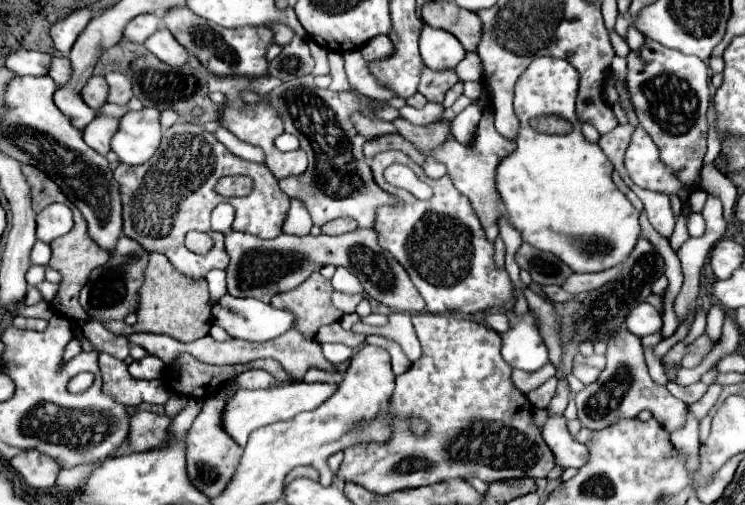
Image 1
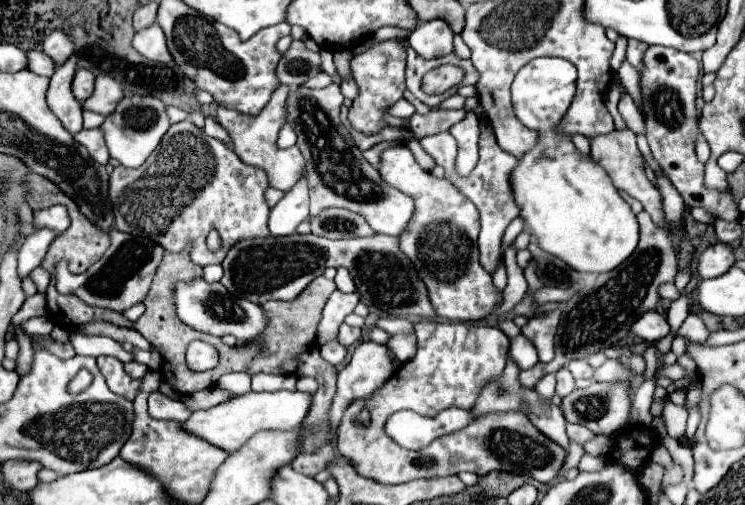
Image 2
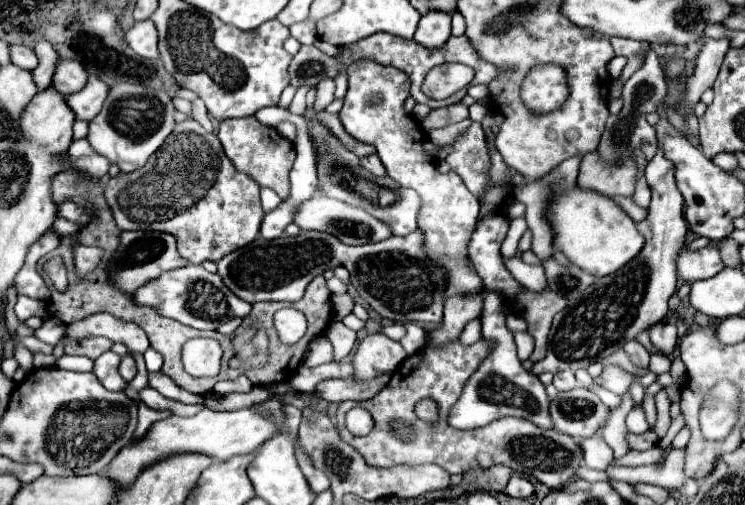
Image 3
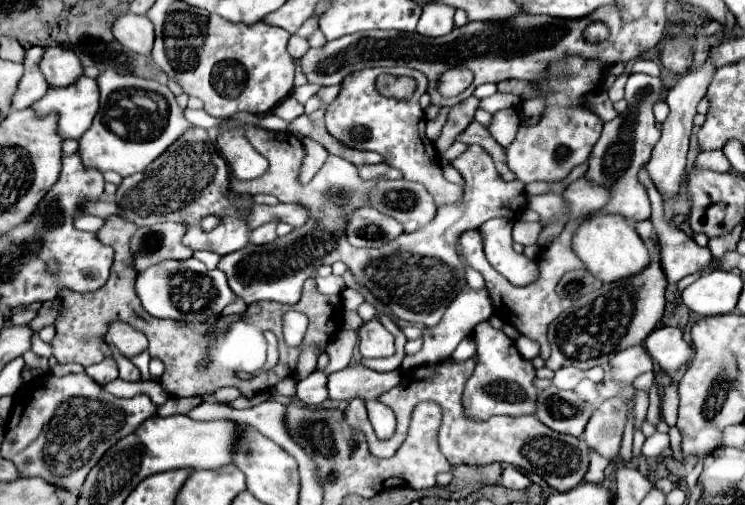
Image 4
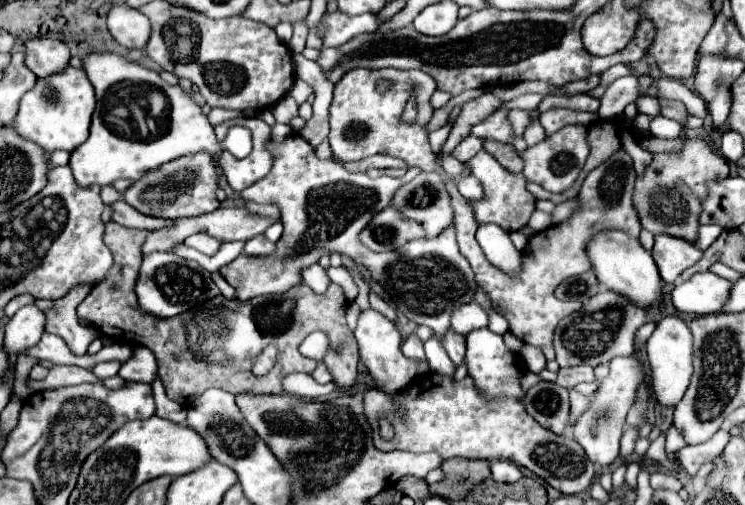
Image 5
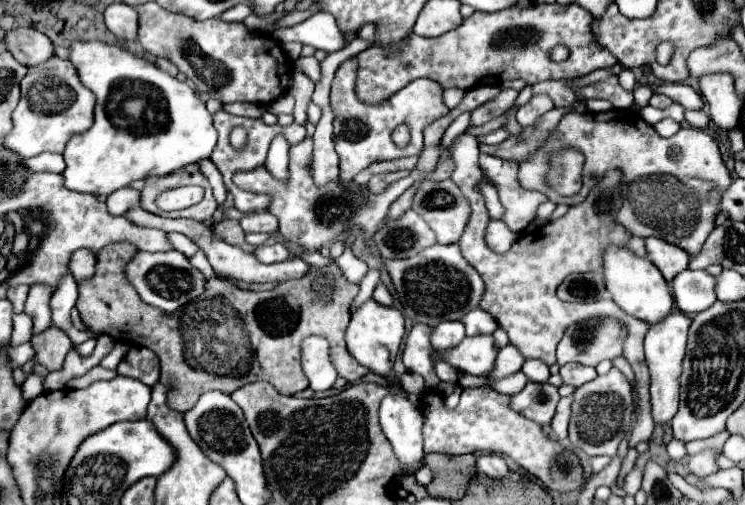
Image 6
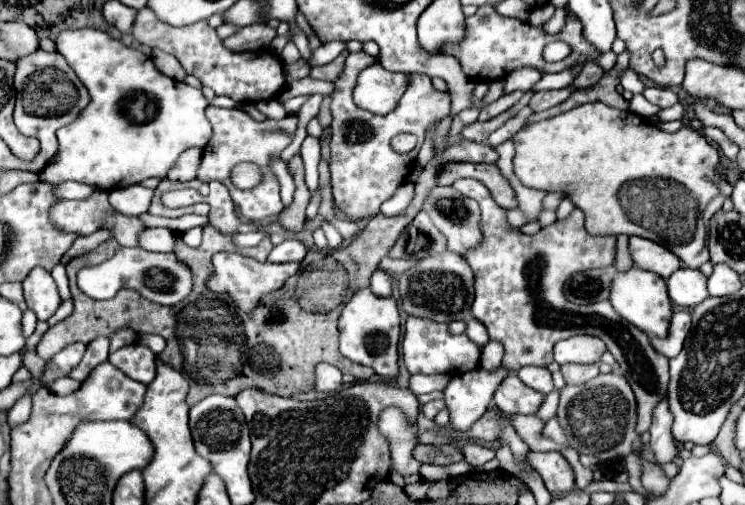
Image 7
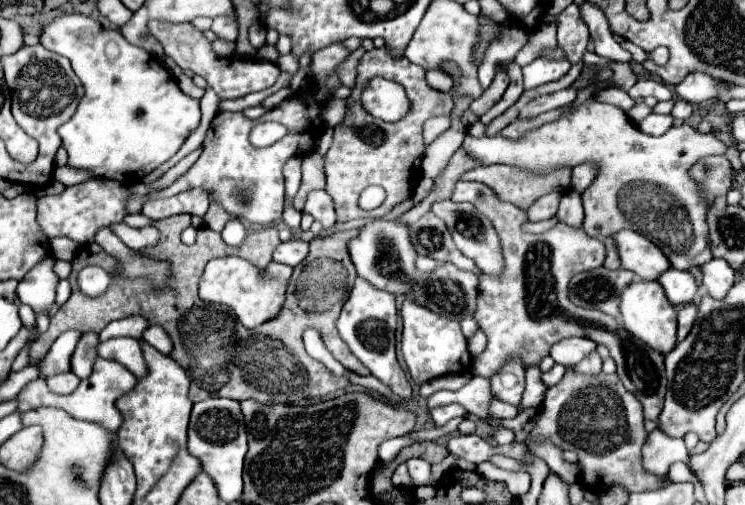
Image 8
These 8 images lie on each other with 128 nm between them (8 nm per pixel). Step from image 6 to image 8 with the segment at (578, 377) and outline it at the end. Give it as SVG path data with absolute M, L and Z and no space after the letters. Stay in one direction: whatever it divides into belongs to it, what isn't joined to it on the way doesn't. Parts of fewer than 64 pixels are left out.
M592 352L588 354L580 364L574 366L576 372L582 372L582 374L598 374L602 372L602 358L598 352Z

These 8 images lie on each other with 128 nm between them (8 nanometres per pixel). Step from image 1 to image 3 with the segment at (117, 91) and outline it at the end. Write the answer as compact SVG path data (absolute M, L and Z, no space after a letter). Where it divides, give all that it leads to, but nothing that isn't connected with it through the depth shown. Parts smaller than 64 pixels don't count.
M90 76L88 84L80 92L66 96L66 104L72 108L76 120L90 122L100 112L106 96L108 96L108 84L98 80L96 76Z

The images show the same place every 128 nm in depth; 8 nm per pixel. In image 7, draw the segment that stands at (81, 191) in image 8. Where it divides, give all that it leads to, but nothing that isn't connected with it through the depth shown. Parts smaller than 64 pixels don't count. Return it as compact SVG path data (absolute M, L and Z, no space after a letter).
M94 188L92 196L84 200L58 200L50 210L50 220L62 232L76 236L88 236L104 226L108 214L114 208L108 202L108 190Z

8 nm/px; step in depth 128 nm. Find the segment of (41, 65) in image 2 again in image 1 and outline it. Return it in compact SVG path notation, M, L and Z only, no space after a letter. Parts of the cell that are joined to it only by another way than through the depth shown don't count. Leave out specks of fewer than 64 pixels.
M52 56L52 64L48 68L48 76L58 84L66 84L68 82L68 74L70 74L70 60L68 58L58 58L58 56Z

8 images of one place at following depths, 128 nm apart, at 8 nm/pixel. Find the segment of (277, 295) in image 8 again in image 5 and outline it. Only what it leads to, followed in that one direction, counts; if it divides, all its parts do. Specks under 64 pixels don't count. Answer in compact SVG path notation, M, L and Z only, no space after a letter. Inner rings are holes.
M118 200L112 204L112 220L126 228L144 228L144 230L166 228L168 224L176 224L176 220L170 220L170 218L164 220L164 218L144 216L140 212L136 212L136 208L130 208L130 204L126 204L124 200ZM312 264L312 266L304 268L302 282L306 286L310 286L314 292L324 292L328 288L328 284L330 284L330 280L328 280L328 276L326 276L326 272L324 272L324 268L320 264Z

